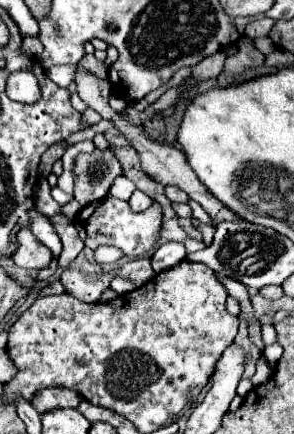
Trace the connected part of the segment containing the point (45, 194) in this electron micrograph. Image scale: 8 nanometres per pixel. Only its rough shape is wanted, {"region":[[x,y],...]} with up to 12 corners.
{"region":[[46,177],[34,187],[34,205],[44,215],[60,215]]}

